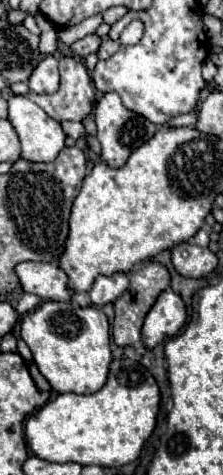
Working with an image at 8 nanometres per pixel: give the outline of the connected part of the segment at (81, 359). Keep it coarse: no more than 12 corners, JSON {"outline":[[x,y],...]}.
{"outline":[[42,302],[20,338],[58,393],[108,376],[110,324],[96,306]]}

